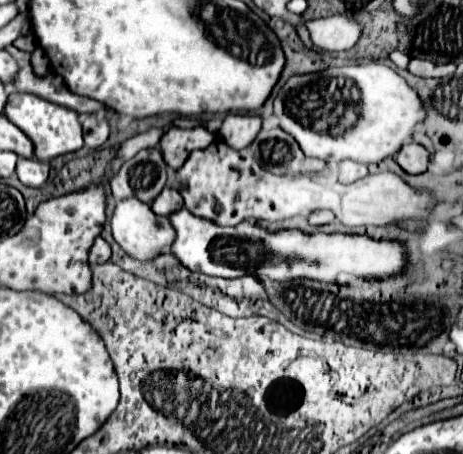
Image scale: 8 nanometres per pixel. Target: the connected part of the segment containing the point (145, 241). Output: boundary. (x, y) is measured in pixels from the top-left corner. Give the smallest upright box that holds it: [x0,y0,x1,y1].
[111,198,175,262]

